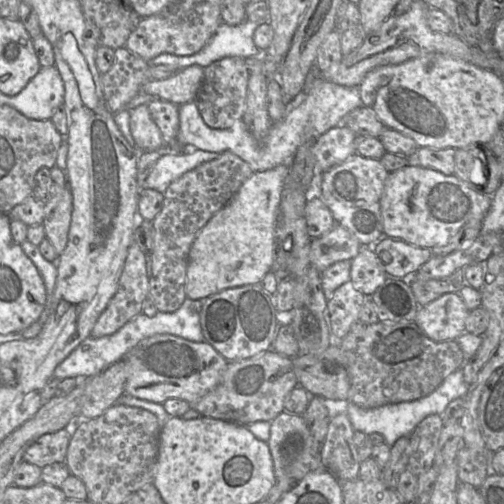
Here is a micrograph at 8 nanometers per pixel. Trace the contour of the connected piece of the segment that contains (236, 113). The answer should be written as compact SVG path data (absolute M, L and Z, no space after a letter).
M225 57L204 67L203 71L203 80L194 102L206 125L214 129L226 129L241 119L245 110L249 80L245 59Z

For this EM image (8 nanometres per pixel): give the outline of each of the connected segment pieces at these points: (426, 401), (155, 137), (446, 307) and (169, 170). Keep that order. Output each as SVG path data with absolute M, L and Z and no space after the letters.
M462 368L447 376L442 383L425 397L412 401L391 403L375 408L362 408L348 401L346 414L355 431L361 431L366 435L377 433L384 437L385 444L392 446L399 438L409 437L416 426L427 416L440 415L450 402L457 398L464 398L469 385L463 378Z
M147 104L139 105L130 112L129 126L136 145L142 151L153 151L164 142L162 134L153 121Z
M445 293L426 305L420 306L414 322L427 337L435 342L455 340L465 333L465 320L469 314L459 293Z
M184 149L182 153L163 155L155 163L142 188L154 189L163 194L168 186L184 173L219 155L200 149Z

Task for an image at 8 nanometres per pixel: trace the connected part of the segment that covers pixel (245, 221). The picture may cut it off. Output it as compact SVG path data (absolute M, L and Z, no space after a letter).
M287 165L253 172L231 200L199 231L188 255L187 298L200 300L228 288L258 284L266 273L272 271L276 222L289 172Z

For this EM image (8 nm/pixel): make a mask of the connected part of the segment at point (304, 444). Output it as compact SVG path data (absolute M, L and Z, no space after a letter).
M281 412L270 422L268 446L272 455L274 474L282 494L287 493L308 473L325 469L320 456L322 443L316 441L302 415Z

